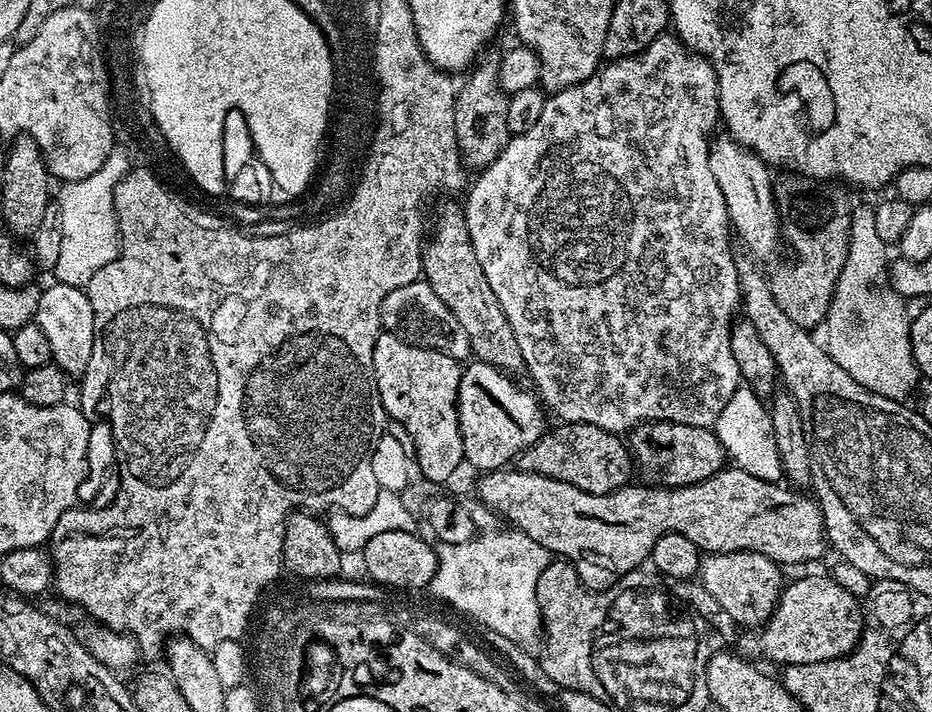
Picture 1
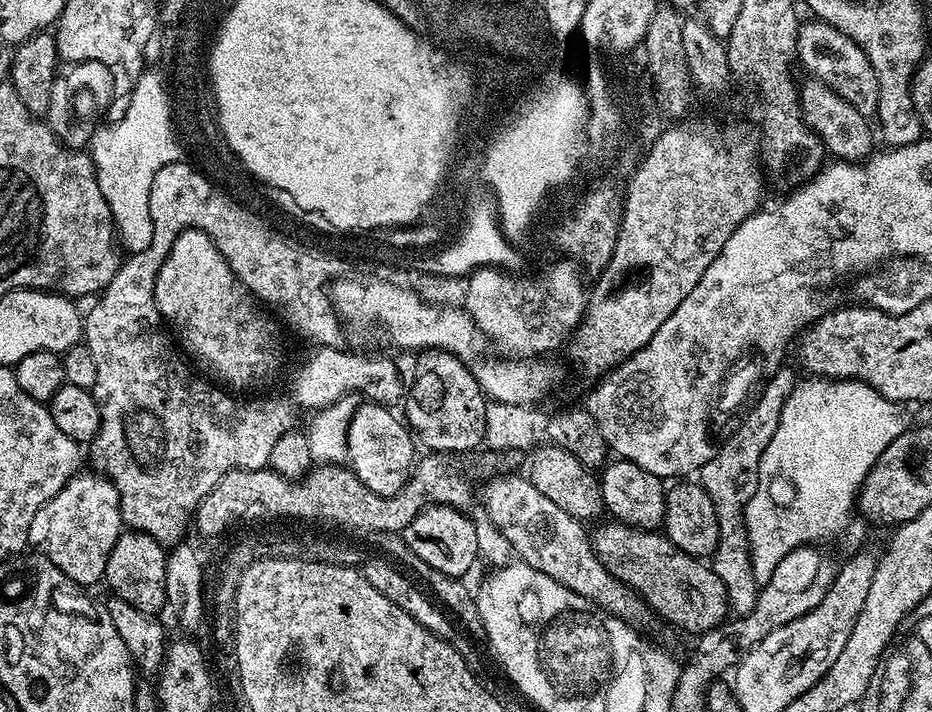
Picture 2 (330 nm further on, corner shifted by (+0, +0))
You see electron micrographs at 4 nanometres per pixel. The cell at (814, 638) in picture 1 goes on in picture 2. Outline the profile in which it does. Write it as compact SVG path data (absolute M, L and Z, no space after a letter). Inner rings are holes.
M619 522L607 523L601 523L601 528L590 536L596 557L614 578L634 589L659 619L661 616L693 634L708 632L724 623L730 612L726 586L722 586L722 578L718 578L703 559L683 552L659 531L632 528Z

